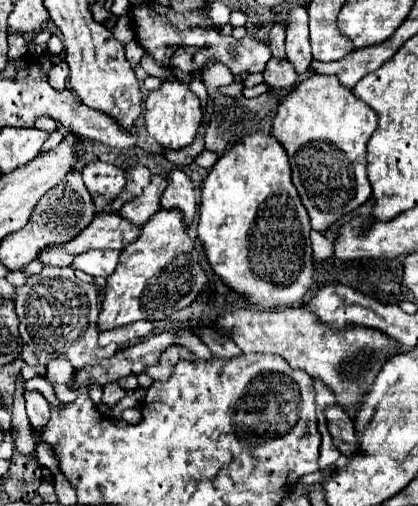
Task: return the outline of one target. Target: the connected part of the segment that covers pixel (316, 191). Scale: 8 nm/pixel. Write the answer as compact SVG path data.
M310 75L308 79L300 81L280 103L276 117L272 121L272 137L286 149L292 167L292 183L298 189L298 195L310 215L314 231L328 231L342 215L352 213L360 205L364 205L370 195L372 187L366 177L366 143L376 131L378 117L366 103L362 103L354 93L338 83L338 79L330 75Z

